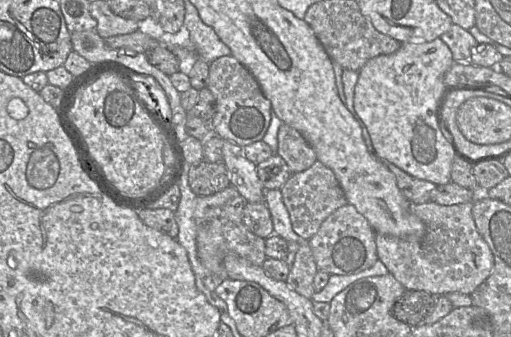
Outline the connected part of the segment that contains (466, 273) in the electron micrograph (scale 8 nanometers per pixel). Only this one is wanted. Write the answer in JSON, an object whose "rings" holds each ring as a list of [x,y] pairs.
{"rings":[[[434,201],[421,204],[411,202],[410,211],[426,226],[423,239],[408,239],[376,233],[378,259],[406,290],[426,291],[434,296],[455,292],[471,295],[490,276],[494,268],[493,253],[477,230],[472,208],[473,202],[455,205],[440,205]]]}

